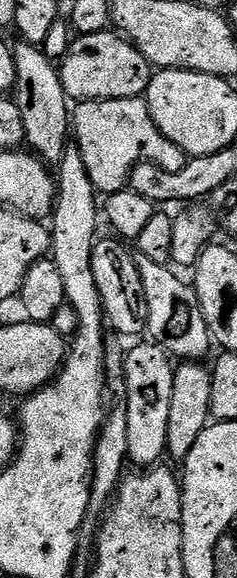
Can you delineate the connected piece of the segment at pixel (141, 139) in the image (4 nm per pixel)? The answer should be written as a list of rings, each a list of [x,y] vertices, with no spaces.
[[[145,97],[77,103],[72,110],[72,134],[84,156],[84,164],[88,167],[88,176],[92,180],[94,189],[102,196],[109,196],[123,189],[124,166],[122,170],[122,162],[126,162],[125,164],[155,162],[165,170],[182,170],[188,161],[188,155],[175,142],[168,140],[164,132],[160,132],[156,120],[152,118],[152,112],[148,108]]]

